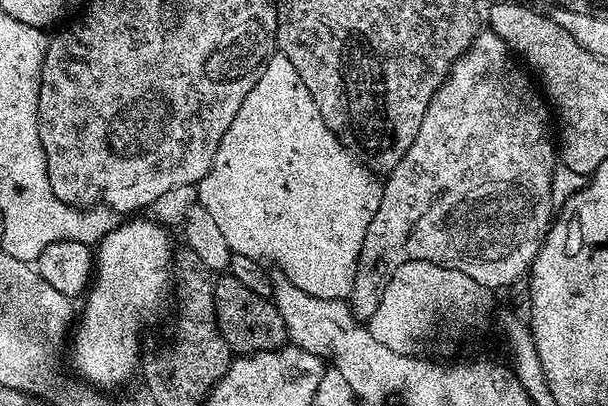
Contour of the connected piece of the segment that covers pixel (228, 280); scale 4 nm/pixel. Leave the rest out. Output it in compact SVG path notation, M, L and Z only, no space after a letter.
M228 272L215 277L213 283L215 318L218 321L219 332L231 351L239 355L255 354L261 350L276 350L279 346L287 345L284 320L270 298L256 296L252 288L240 284L240 280L236 280L236 276Z

